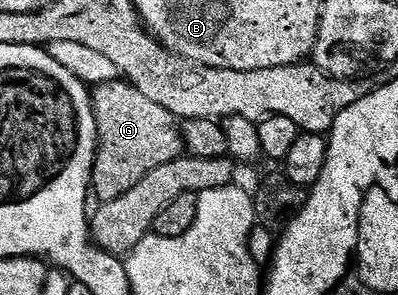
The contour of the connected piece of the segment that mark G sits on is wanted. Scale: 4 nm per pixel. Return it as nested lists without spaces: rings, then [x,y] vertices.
[[[119,78],[99,84],[93,89],[94,117],[98,127],[98,153],[94,155],[94,173],[90,176],[92,192],[99,201],[115,200],[120,194],[128,194],[140,178],[148,178],[152,170],[166,165],[168,162],[178,160],[184,154],[182,146],[182,130],[178,117],[164,110],[164,106],[152,102],[145,94],[140,94],[125,79]]]

